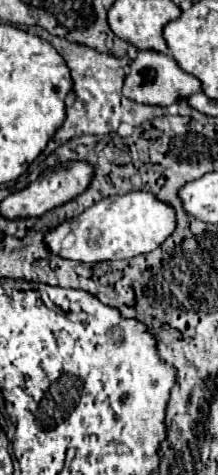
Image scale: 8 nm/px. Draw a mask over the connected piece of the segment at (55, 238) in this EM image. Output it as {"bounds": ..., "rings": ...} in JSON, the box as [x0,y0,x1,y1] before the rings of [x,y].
{"bounds":[45,192,175,262],"rings":[[[129,192],[125,196],[103,198],[77,218],[61,222],[45,232],[45,246],[61,258],[75,262],[123,260],[145,254],[163,244],[175,228],[175,210],[147,192]]]}

